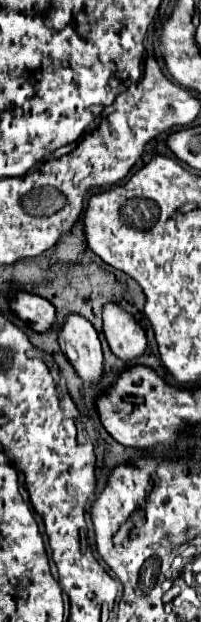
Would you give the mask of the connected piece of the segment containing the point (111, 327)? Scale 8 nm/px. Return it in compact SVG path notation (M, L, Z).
M105 305L103 307L103 333L111 347L111 351L121 361L133 361L141 357L147 349L147 337L141 325L125 313L119 305Z

